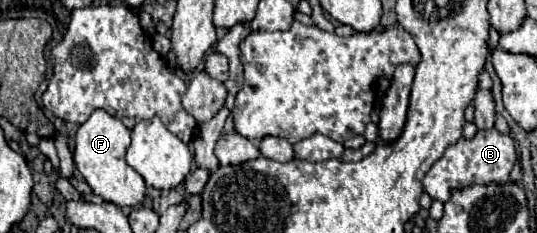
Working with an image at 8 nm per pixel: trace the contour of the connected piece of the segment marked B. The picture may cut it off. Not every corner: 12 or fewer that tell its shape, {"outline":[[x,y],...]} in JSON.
{"outline":[[496,128],[460,138],[424,176],[440,202],[452,188],[504,184],[514,140]]}

